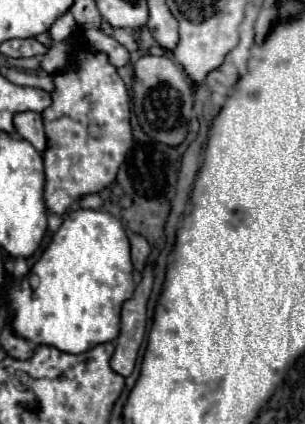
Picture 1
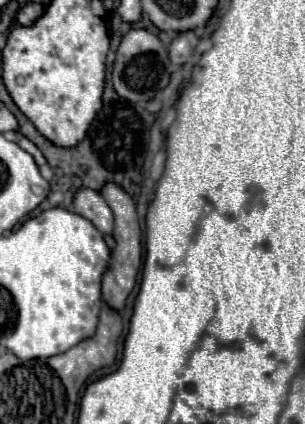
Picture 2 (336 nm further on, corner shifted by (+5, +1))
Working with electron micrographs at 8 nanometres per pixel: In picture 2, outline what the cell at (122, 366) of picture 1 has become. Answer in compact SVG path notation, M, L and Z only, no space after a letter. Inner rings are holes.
M104 184L100 194L104 196L104 200L108 202L112 214L114 214L114 230L112 236L116 240L116 246L112 250L112 260L108 264L108 268L102 274L102 294L104 300L110 306L116 306L118 310L124 306L124 300L128 298L128 294L132 292L134 284L136 284L136 276L142 264L142 244L140 244L140 224L138 224L138 216L136 216L136 206L132 202L132 198L118 186L118 184Z

